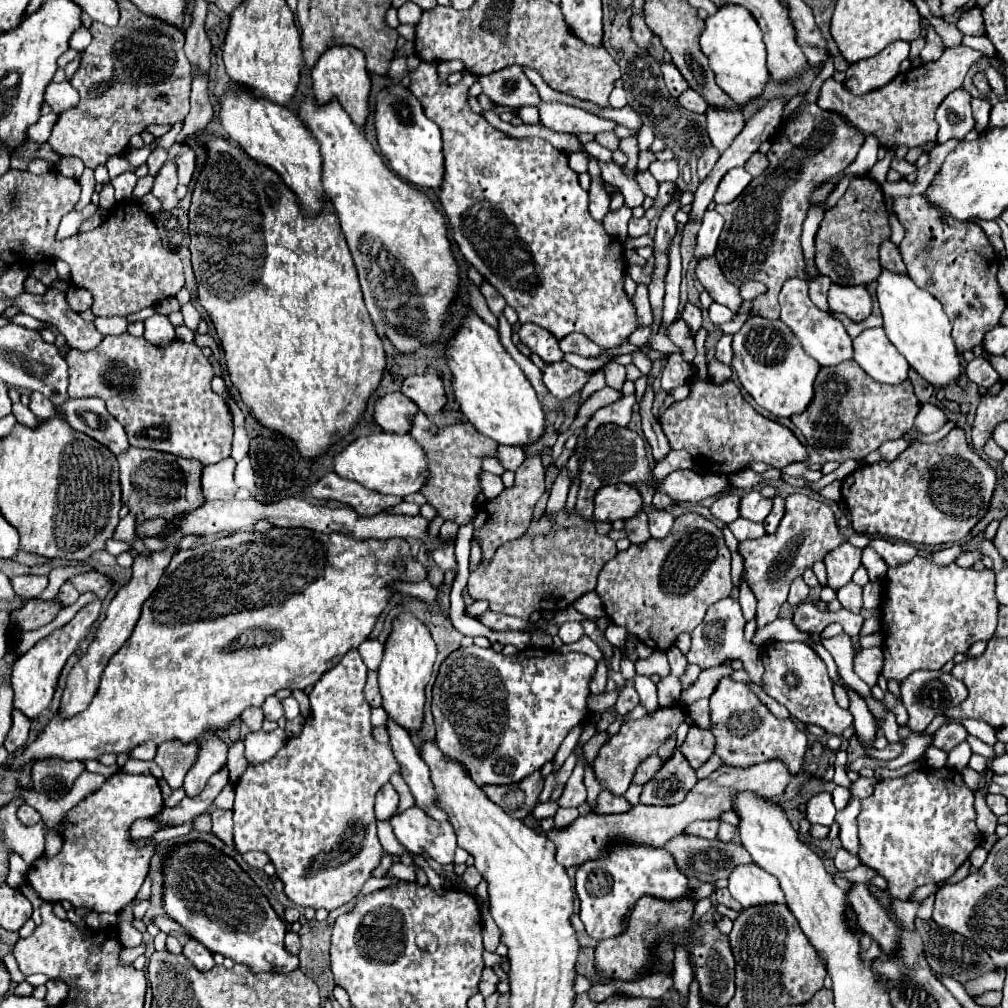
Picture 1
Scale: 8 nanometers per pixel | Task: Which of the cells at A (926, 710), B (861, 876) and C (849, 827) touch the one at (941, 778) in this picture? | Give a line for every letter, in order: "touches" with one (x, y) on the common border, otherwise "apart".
A: apart
B: touches (870, 868)
C: touches (857, 828)

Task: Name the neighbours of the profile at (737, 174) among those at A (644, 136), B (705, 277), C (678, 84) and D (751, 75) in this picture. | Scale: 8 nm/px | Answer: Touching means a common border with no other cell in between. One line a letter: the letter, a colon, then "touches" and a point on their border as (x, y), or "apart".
A: apart
B: apart
C: apart
D: apart

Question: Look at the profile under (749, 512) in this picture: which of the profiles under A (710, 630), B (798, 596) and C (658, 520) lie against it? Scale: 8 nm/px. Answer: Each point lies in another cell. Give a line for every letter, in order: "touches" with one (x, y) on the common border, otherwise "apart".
A: apart
B: apart
C: apart

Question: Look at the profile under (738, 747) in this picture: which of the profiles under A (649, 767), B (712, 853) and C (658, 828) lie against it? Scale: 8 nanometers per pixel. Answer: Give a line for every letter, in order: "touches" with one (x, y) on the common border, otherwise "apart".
A: apart
B: apart
C: touches (760, 763)

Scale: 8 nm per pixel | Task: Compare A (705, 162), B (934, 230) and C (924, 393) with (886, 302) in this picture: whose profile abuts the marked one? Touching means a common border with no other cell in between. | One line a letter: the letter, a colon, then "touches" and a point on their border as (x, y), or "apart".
A: apart
B: touches (940, 305)
C: touches (922, 377)

